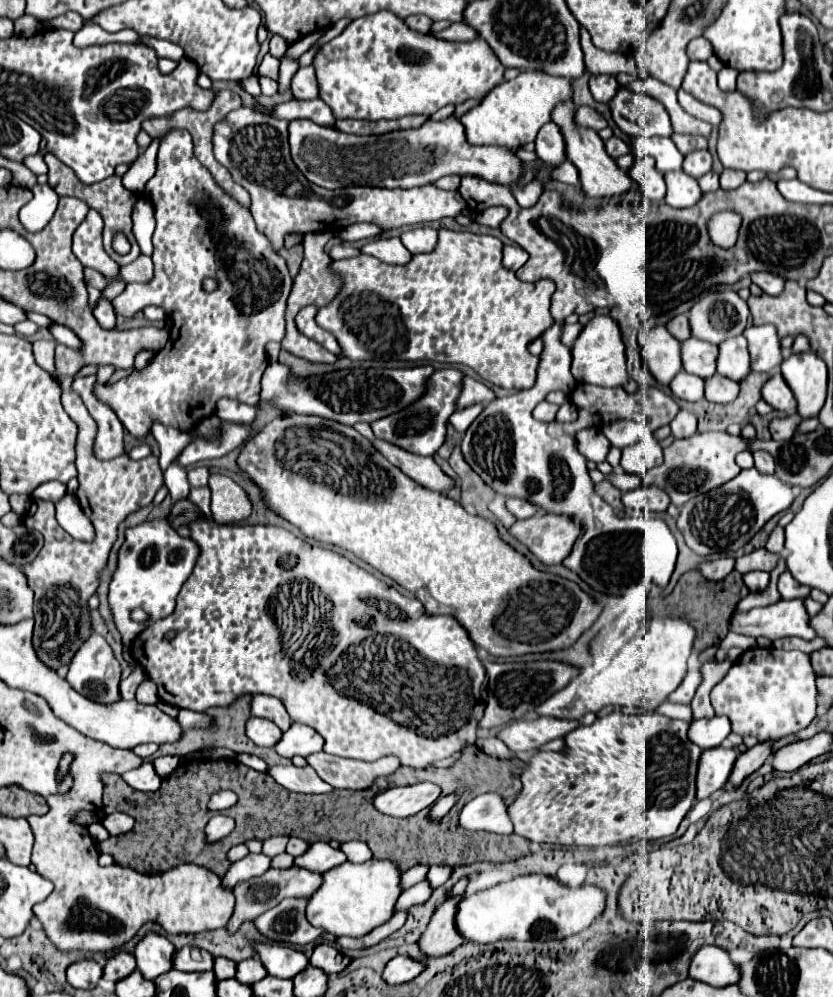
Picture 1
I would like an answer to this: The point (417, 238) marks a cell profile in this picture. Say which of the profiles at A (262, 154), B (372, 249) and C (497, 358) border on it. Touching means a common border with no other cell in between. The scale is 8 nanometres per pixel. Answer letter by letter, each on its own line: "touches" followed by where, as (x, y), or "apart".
A: touches (419, 225)
B: touches (405, 246)
C: touches (435, 246)

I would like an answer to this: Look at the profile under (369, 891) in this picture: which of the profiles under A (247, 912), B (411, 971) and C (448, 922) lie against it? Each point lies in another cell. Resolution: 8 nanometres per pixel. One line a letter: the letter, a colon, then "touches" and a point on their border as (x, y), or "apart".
A: touches (319, 888)
B: apart
C: apart

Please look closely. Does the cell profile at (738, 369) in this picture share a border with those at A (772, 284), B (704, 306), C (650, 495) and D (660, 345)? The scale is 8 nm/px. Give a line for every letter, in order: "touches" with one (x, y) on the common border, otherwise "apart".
A: apart
B: touches (728, 337)
C: apart
D: apart

